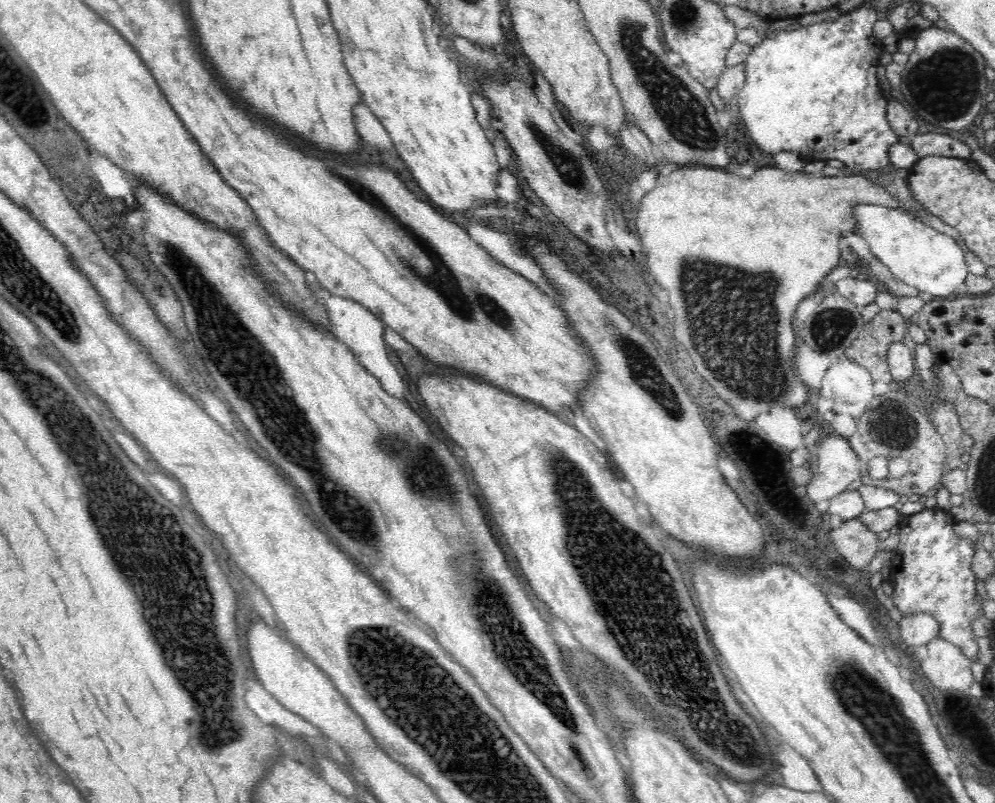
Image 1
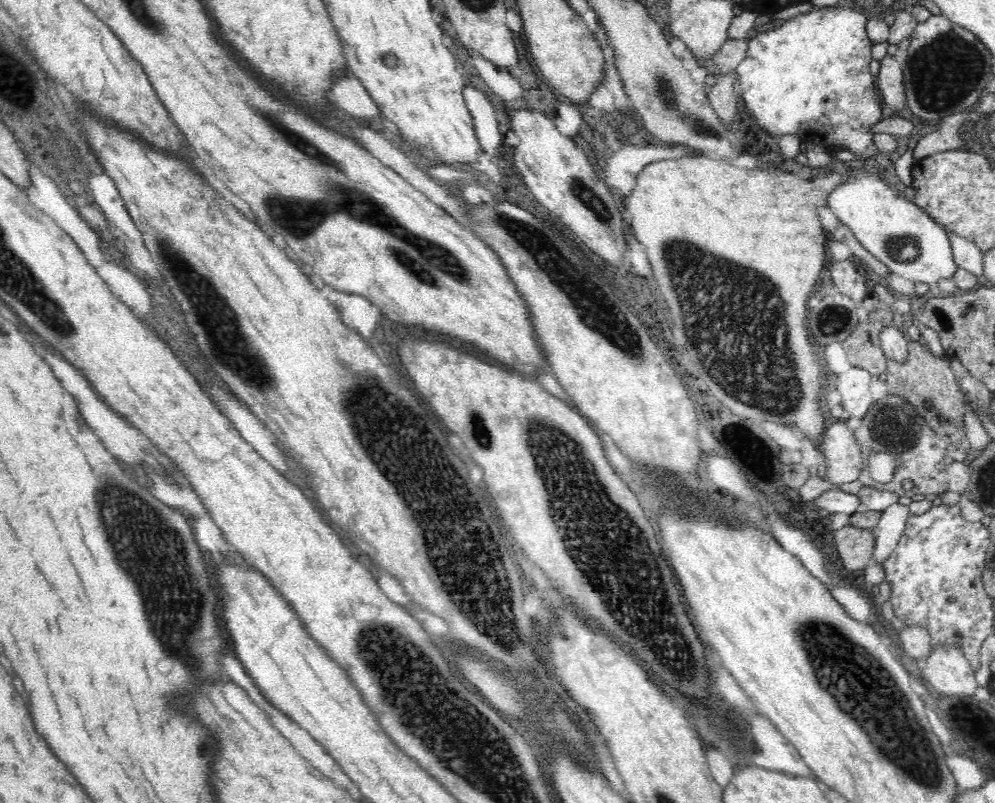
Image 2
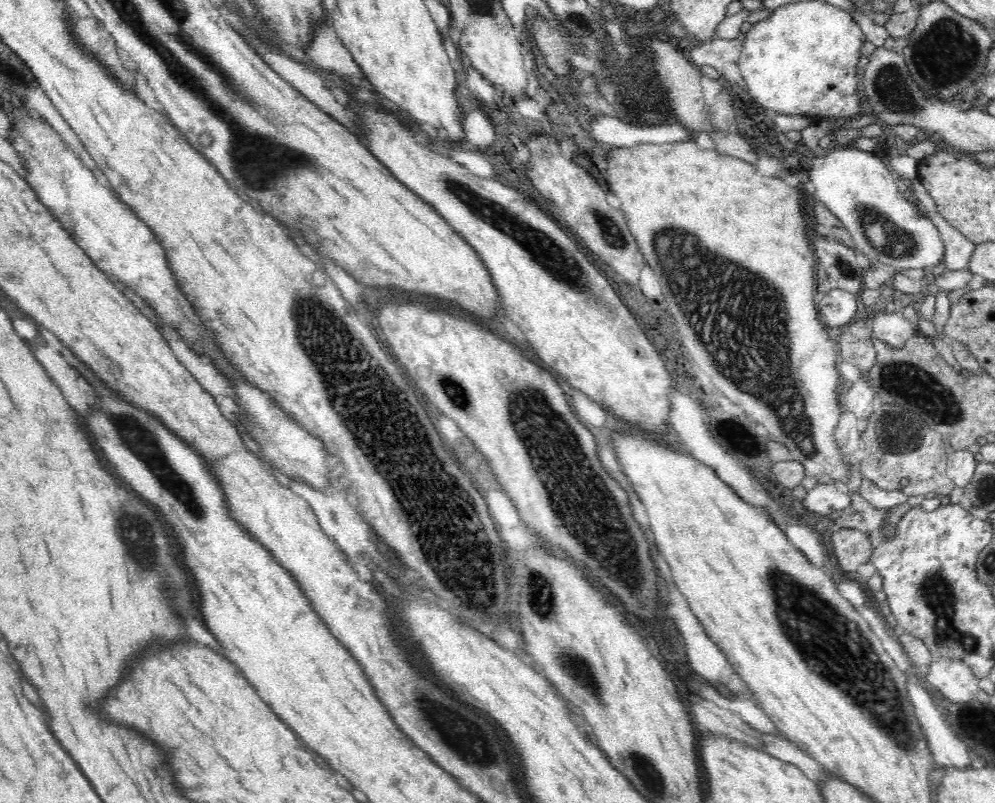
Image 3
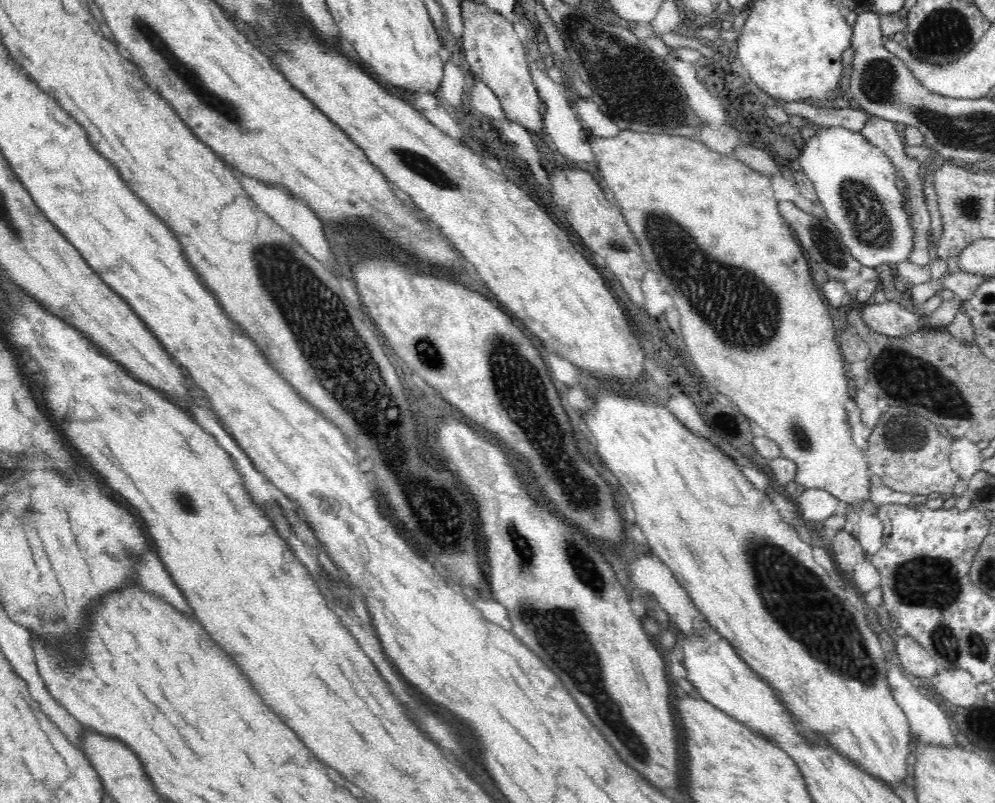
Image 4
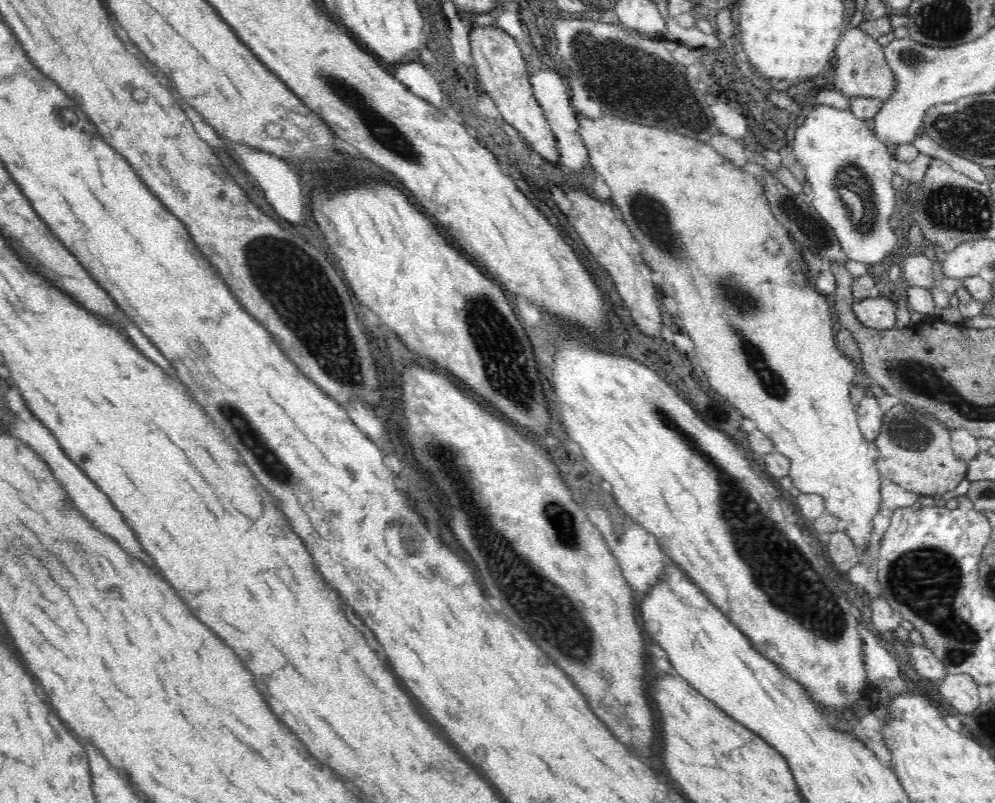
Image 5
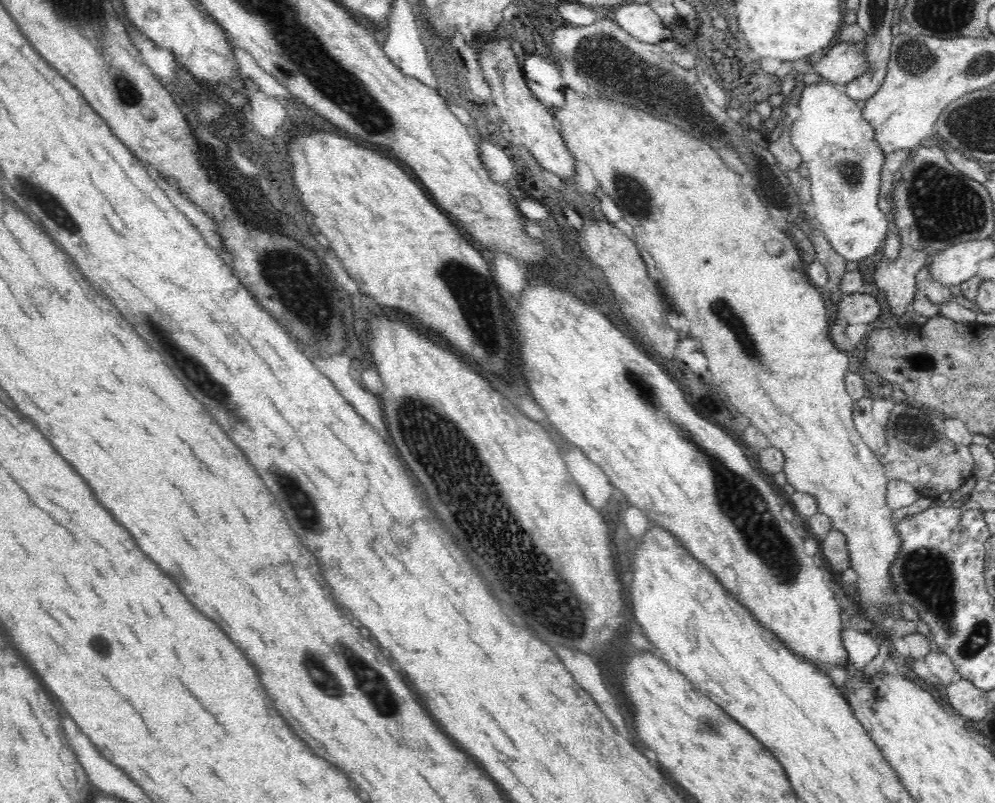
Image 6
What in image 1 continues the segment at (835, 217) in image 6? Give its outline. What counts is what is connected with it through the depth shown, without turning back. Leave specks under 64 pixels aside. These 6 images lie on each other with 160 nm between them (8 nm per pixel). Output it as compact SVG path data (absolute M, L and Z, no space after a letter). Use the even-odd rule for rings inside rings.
M858 203L853 208L853 217L857 222L857 233L870 246L872 254L878 257L898 280L933 296L957 296L954 290L964 283L970 274L965 263L964 245L922 223L920 218L902 207L896 209L878 204Z

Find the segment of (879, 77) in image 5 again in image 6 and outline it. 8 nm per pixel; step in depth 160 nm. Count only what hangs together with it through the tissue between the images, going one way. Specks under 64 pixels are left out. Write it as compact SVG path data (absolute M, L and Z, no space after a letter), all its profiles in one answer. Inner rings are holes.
M842 42L834 45L827 53L811 64L814 72L844 86L847 82L864 74L869 67L863 49L857 51L856 42Z

